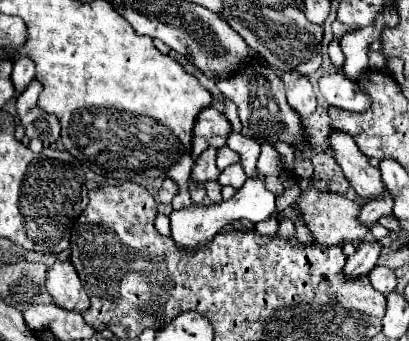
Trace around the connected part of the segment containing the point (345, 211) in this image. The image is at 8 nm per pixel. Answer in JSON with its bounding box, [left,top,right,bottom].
[294,156,370,246]

